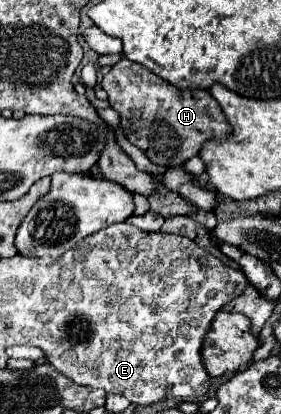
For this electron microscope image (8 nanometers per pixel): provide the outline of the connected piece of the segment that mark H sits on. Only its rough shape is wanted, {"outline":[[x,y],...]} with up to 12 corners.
{"outline":[[121,57],[101,87],[153,163],[231,131],[207,89]]}

